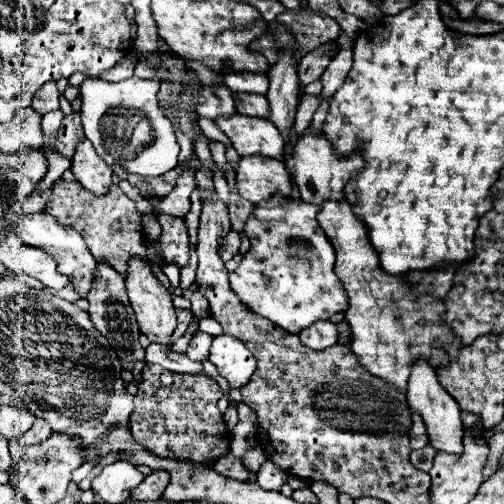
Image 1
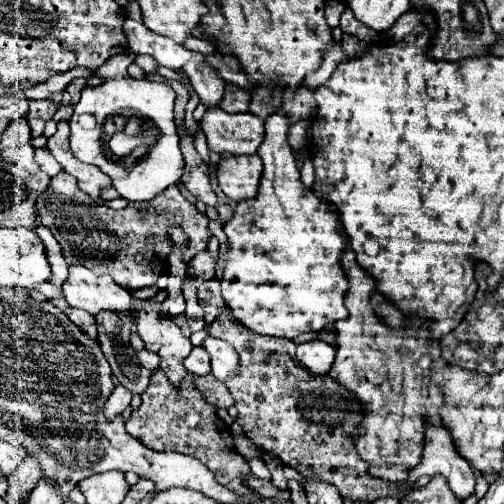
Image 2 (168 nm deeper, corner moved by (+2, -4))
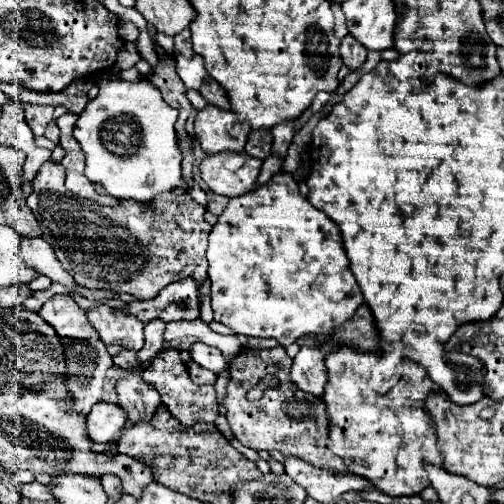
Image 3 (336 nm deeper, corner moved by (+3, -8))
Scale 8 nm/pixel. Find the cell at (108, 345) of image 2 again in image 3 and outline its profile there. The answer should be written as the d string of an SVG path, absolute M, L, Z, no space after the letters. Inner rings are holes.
M134 372L128 378L116 382L116 394L118 404L128 410L128 420L132 420L134 424L140 420L150 420L160 402L160 396L154 386L146 384L142 376Z

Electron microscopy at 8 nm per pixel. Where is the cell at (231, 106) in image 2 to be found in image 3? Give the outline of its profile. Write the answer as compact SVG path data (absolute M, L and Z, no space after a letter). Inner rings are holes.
M206 78L206 82L200 88L200 94L204 96L204 100L208 104L214 104L214 106L218 106L222 110L230 110L228 96L226 96L226 92L222 90L222 86L214 78Z

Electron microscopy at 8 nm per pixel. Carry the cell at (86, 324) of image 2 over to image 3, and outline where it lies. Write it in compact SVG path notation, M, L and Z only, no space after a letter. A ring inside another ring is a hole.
M52 296L42 310L38 312L48 324L54 326L54 330L58 332L58 336L62 336L62 344L64 344L64 352L66 352L66 390L70 392L70 396L76 400L78 410L82 414L88 414L90 408L100 402L102 398L102 384L104 384L104 374L106 370L114 364L112 356L106 350L106 344L100 340L98 332L94 330L94 326L86 320L86 312L78 306L78 302L68 296Z

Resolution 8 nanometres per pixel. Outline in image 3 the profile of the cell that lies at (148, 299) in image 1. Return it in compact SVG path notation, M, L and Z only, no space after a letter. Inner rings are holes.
M166 348L162 350L156 358L152 358L150 366L144 368L142 378L148 384L154 384L154 388L160 392L162 396L162 404L182 422L182 424L190 424L190 422L214 422L218 418L218 398L216 398L216 388L214 384L206 384L206 386L198 386L190 380L188 376L188 368L180 358L180 350L176 348Z

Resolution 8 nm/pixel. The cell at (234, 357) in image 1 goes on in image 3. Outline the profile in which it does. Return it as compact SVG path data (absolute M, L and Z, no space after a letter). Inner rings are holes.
M196 342L192 348L190 348L190 356L194 362L198 362L202 368L208 368L216 374L220 374L224 368L226 368L226 358L224 354L218 350L218 348L212 348L212 346L206 346L204 342Z

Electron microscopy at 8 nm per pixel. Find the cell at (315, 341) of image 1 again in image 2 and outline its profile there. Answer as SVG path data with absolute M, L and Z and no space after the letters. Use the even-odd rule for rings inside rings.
M311 340L297 346L297 360L313 374L327 374L335 360L335 348L321 340Z

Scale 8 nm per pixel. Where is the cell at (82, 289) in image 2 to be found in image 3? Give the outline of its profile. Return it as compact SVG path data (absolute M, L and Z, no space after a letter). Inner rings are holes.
M100 304L90 308L86 316L104 344L118 344L130 350L140 350L144 346L144 322L126 314L124 308Z

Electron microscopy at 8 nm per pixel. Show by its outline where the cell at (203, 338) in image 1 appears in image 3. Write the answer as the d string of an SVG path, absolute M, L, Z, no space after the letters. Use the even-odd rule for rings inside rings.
M190 360L186 366L188 366L190 378L192 378L194 384L214 384L216 382L216 374L206 370L206 368L202 368L202 366L198 366L194 360Z

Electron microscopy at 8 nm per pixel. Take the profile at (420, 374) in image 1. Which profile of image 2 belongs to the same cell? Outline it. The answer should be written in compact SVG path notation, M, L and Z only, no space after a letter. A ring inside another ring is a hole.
M427 426L425 428L425 450L421 456L421 462L417 468L409 472L407 478L413 478L413 482L419 480L419 476L445 476L449 482L449 488L457 496L457 500L467 500L475 492L475 474L467 466L467 462L459 456L457 448L451 442L449 430L445 426Z

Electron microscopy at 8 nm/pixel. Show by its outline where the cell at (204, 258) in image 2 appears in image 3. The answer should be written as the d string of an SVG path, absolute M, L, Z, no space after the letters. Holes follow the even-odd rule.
M184 278L168 284L152 300L134 300L128 304L126 312L138 316L138 320L162 318L164 322L172 320L196 320L200 318L198 308L198 286L194 278Z

